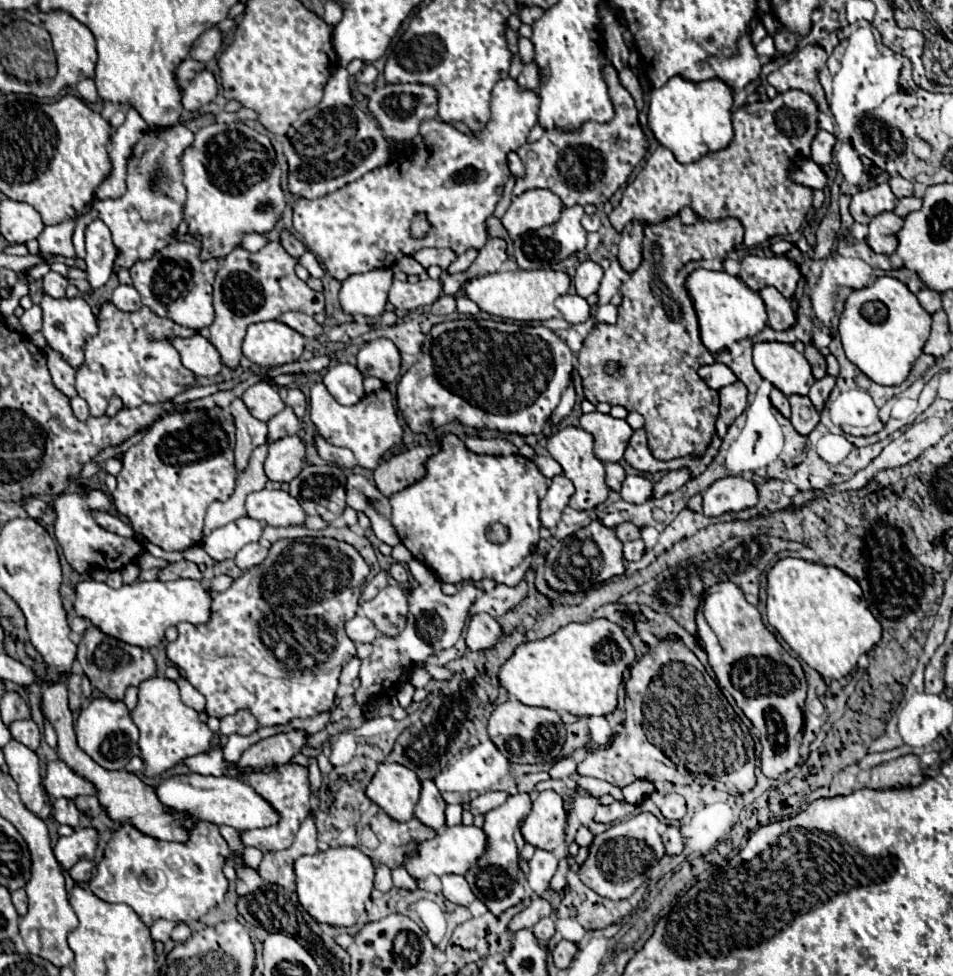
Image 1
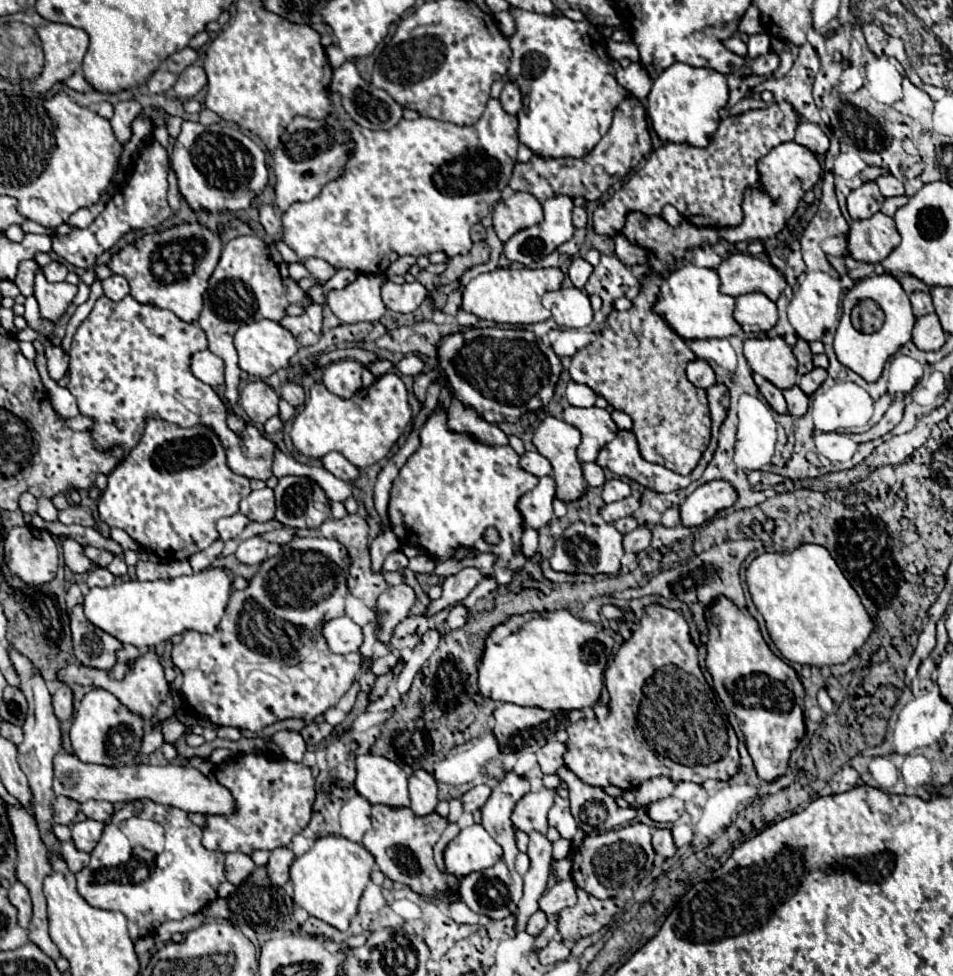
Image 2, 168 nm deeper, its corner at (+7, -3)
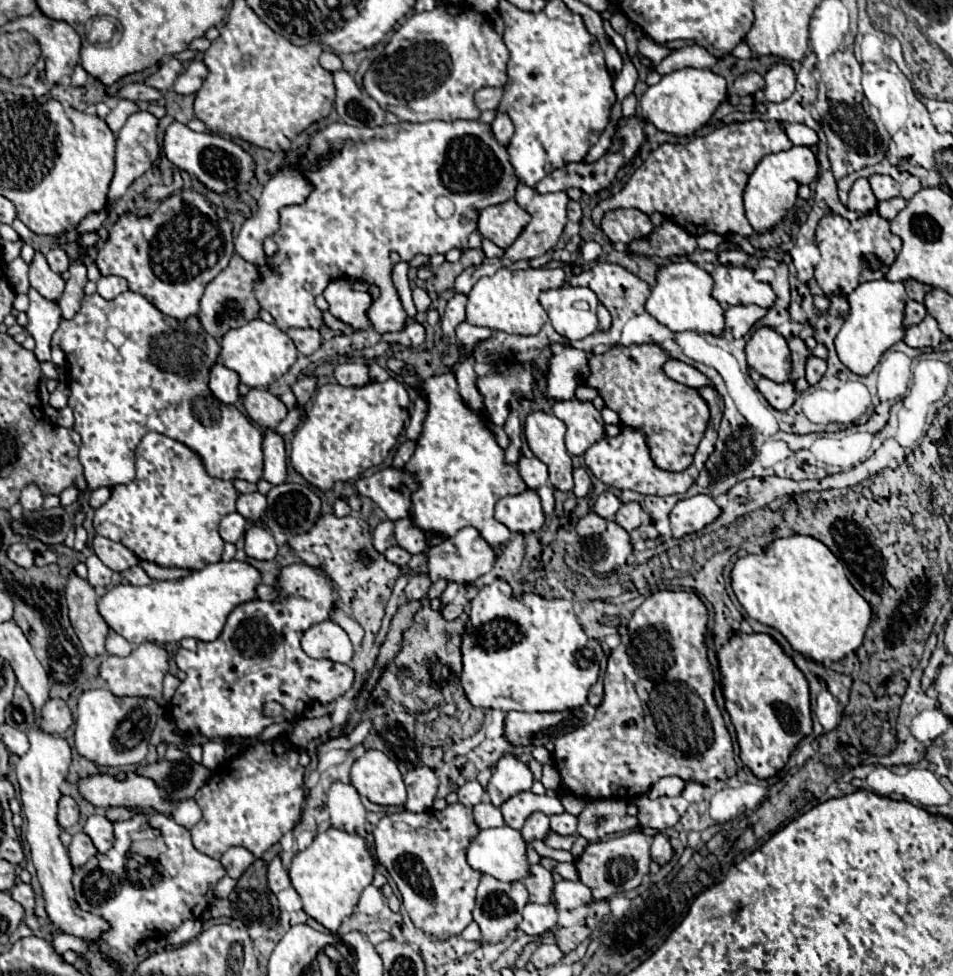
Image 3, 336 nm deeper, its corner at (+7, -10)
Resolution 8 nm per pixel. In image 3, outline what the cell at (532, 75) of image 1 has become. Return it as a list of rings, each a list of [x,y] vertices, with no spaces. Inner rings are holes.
[[[499,113],[499,115],[495,117],[495,121],[491,123],[491,129],[493,129],[495,139],[497,139],[503,147],[507,147],[507,143],[511,141],[511,137],[513,137],[513,133],[515,133],[511,119],[509,119],[507,115],[503,115],[503,113]]]

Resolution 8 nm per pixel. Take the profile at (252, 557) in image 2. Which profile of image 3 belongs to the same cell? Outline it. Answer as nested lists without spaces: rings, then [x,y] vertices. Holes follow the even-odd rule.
[[[253,525],[245,531],[245,553],[253,559],[267,561],[277,555],[277,543],[267,529]]]

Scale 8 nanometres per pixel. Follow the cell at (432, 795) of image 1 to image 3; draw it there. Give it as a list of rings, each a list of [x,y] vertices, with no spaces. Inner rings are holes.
[[[417,767],[405,775],[405,787],[407,787],[407,811],[427,811],[431,809],[435,795],[437,795],[439,779],[433,769],[429,767]]]

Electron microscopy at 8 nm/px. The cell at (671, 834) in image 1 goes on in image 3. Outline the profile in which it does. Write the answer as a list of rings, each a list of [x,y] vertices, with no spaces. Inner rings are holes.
[[[657,833],[653,837],[653,843],[651,843],[651,859],[659,865],[665,865],[669,859],[672,859],[673,855],[674,850],[669,839],[663,833]]]

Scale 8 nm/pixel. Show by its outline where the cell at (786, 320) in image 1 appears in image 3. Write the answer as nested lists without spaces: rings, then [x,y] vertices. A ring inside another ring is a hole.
[[[729,307],[725,311],[725,331],[731,333],[735,339],[741,339],[751,331],[751,327],[765,315],[761,307]]]

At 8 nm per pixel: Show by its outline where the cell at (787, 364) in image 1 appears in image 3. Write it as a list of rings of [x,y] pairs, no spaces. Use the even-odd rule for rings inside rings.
[[[759,327],[749,337],[747,347],[747,363],[763,377],[783,383],[791,375],[791,353],[787,341],[781,333],[771,327]]]

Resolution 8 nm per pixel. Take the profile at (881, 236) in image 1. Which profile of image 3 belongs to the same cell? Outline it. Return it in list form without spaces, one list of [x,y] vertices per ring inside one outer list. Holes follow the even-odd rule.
[[[871,211],[855,221],[849,221],[835,213],[825,215],[817,225],[815,243],[821,251],[821,261],[815,265],[815,279],[829,299],[827,313],[835,317],[847,317],[847,295],[865,281],[883,279],[901,251],[901,239],[889,231],[889,221],[883,219],[877,211]]]

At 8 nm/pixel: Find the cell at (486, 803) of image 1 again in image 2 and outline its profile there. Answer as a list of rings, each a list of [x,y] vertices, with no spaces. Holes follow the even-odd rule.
[[[481,784],[481,786],[471,788],[469,792],[465,792],[461,796],[461,802],[463,802],[465,812],[471,812],[473,814],[475,810],[481,810],[483,804],[489,800],[489,796],[491,796],[491,788],[487,784]]]

